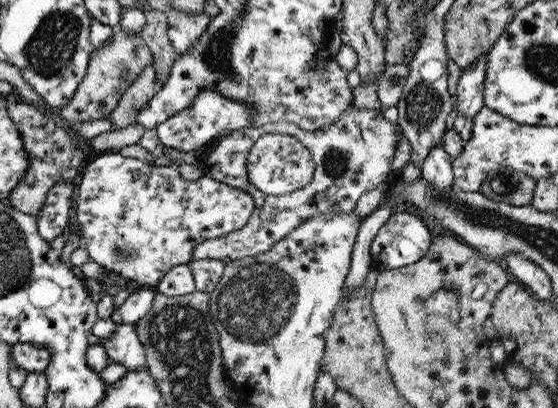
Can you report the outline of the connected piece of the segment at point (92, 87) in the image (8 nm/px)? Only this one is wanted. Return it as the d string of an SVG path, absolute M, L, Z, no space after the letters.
M116 27L109 43L101 49L94 49L86 77L79 84L71 101L58 110L58 115L65 122L71 121L71 123L89 123L97 119L109 120L121 96L133 80L137 79L151 64L151 60L153 60L151 49L147 47L140 35L129 34Z

